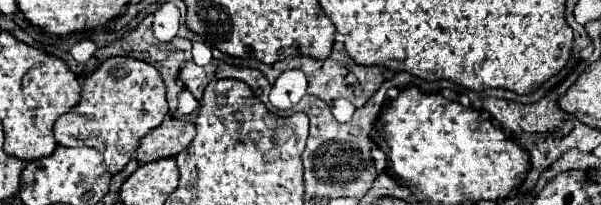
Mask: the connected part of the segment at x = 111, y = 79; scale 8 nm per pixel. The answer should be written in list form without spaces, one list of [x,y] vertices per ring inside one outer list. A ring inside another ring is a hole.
[[[108,58],[84,80],[82,100],[54,124],[54,136],[60,146],[90,146],[104,156],[108,172],[120,172],[140,146],[140,140],[152,128],[160,126],[168,114],[164,82],[160,72],[132,58]]]

